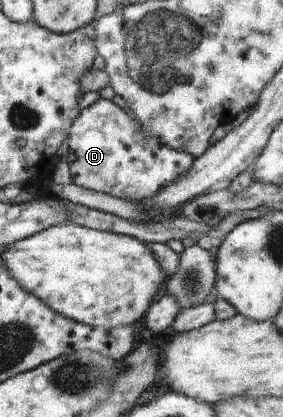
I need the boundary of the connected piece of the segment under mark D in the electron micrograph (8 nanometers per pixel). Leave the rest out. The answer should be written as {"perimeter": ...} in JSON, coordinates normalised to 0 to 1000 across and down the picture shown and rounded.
{"perimeter":[[[364,235],[283,264],[258,285],[240,345],[244,369],[223,384],[244,396],[258,439],[481,487],[555,470],[654,417],[693,381],[661,365],[576,350],[484,283],[463,283],[396,240]]]}

